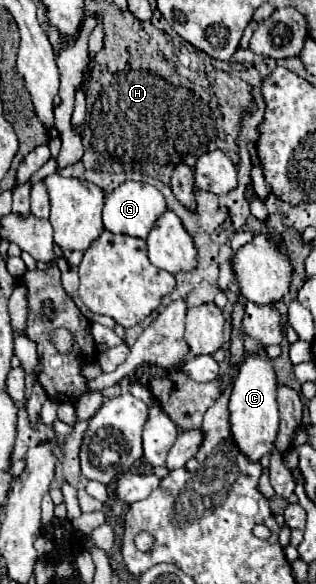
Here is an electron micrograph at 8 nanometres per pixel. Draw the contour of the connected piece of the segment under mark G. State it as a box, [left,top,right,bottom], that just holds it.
[102,182,168,238]

